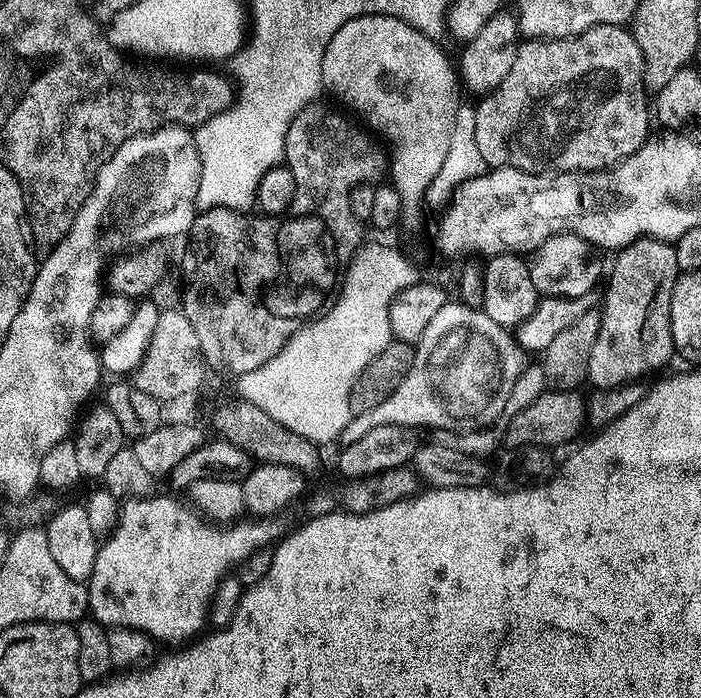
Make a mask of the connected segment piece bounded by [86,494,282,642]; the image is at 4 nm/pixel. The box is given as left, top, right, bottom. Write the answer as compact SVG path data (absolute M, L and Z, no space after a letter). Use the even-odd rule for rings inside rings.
M153 494L123 501L121 508L124 509L120 512L120 521L117 522L112 537L97 547L94 570L86 581L88 606L91 619L109 629L133 628L146 633L156 642L188 642L205 631L208 607L220 581L245 557L259 548L267 548L273 542L279 541L282 536L279 524L281 521L276 518L248 518L227 526L215 526L202 519L195 511L190 512L174 497L160 495Z

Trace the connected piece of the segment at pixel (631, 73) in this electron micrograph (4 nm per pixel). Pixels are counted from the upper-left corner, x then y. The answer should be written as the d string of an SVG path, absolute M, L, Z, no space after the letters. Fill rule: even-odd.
M599 24L577 36L567 36L564 40L525 39L516 49L514 66L510 66L506 78L502 78L502 82L498 82L496 89L483 97L475 105L475 109L474 138L478 141L478 151L489 169L517 168L523 172L555 174L557 172L603 172L606 168L615 168L617 162L641 148L650 135L650 129L648 129L650 96L644 86L642 50L638 50L638 42L632 37L631 31L619 24Z

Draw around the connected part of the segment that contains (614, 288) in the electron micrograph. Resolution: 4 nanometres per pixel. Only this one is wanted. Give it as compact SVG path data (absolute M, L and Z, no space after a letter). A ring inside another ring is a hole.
M644 236L619 249L615 256L612 273L606 276L608 289L604 296L602 292L598 338L594 338L594 350L590 350L587 383L596 390L643 381L643 376L658 371L674 356L670 298L676 279L682 275L675 243Z

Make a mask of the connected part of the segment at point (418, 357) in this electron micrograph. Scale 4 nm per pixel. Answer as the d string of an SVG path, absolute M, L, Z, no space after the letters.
M461 302L446 303L434 314L415 349L413 365L401 385L372 410L353 416L343 434L345 441L362 438L366 430L387 424L413 430L421 424L429 430L477 432L504 413L506 398L526 366L526 353L509 329L494 322L483 307L471 308Z

